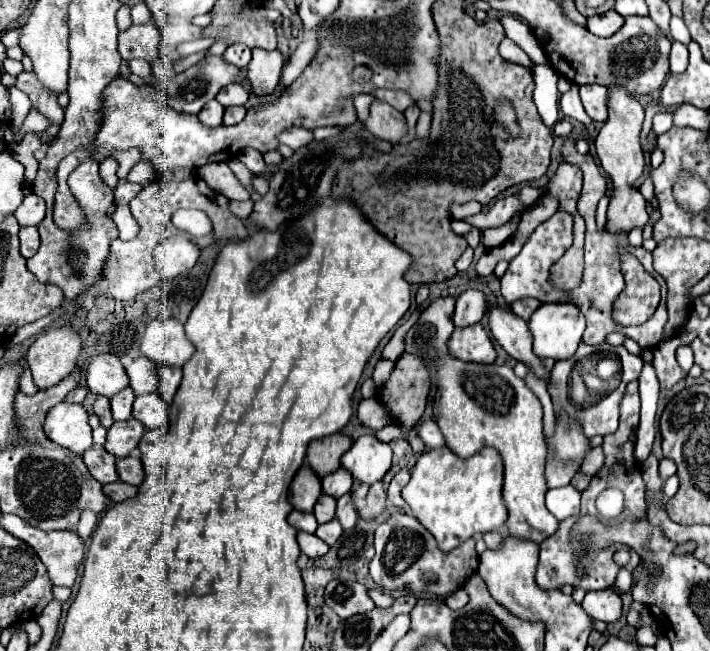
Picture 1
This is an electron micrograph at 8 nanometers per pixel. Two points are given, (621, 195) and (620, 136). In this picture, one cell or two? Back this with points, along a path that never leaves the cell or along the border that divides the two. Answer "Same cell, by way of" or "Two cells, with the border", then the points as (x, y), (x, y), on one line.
Same cell, by way of (625, 166)

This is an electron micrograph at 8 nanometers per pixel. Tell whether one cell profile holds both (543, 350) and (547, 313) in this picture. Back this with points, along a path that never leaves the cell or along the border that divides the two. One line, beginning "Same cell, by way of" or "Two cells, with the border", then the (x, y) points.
Same cell, by way of (547, 346)

